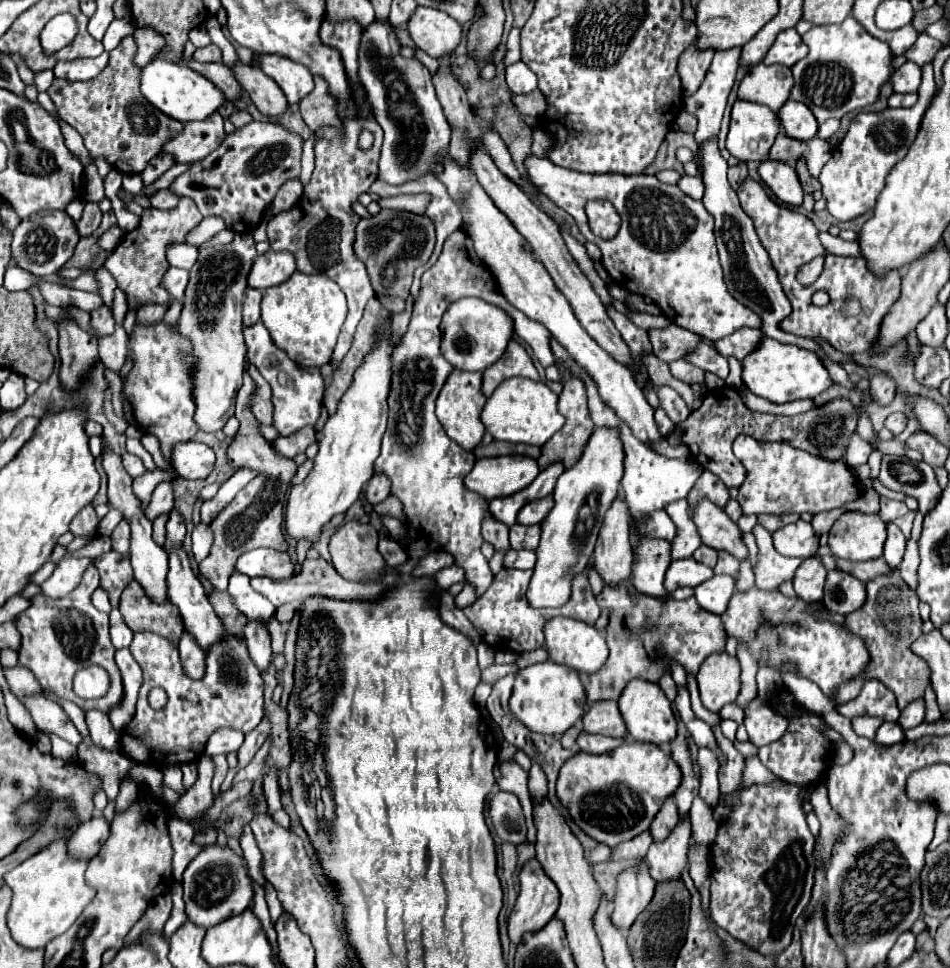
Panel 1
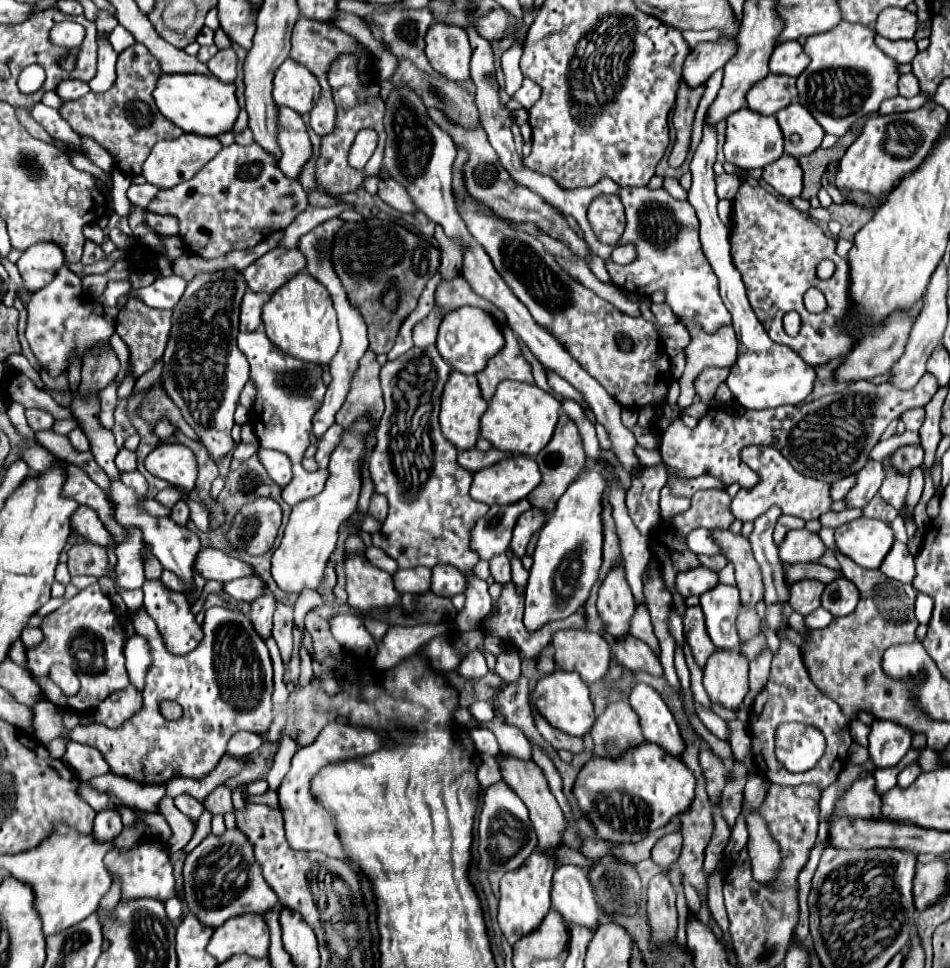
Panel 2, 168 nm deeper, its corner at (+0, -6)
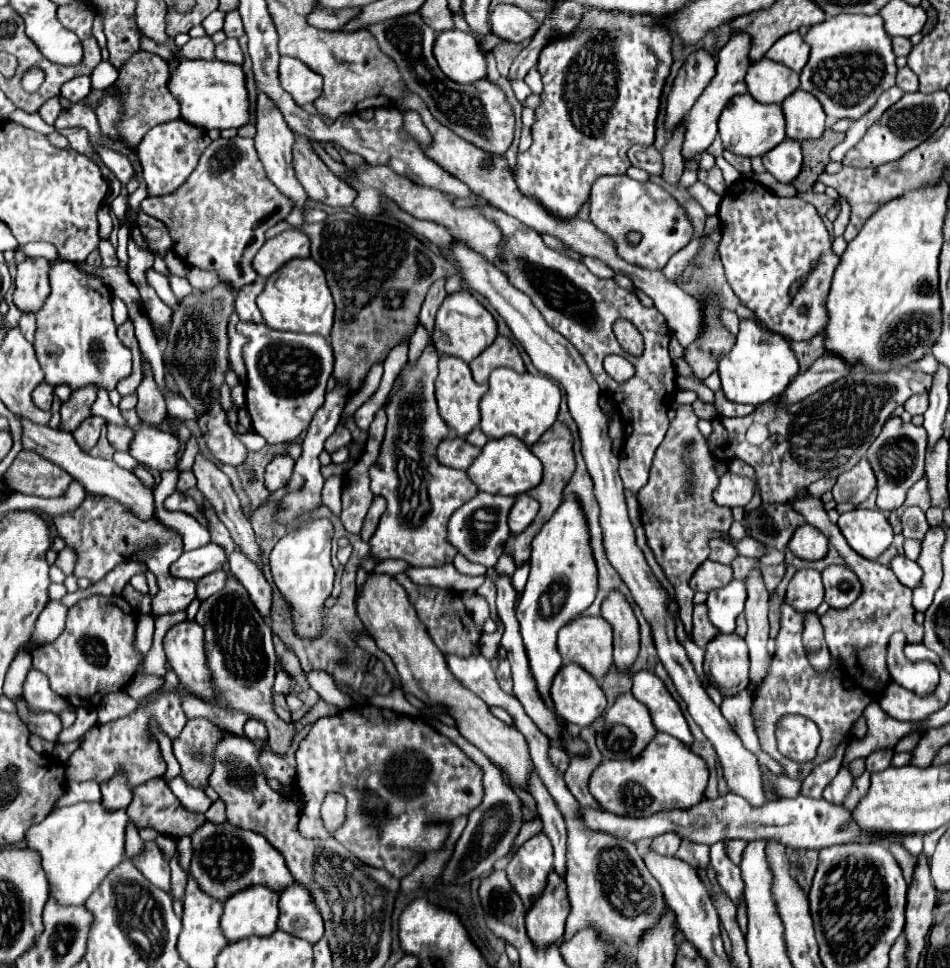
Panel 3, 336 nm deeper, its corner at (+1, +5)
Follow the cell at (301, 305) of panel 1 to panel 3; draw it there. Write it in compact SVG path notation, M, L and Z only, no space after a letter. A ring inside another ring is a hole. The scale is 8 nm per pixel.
M292 259L282 269L266 279L264 291L258 297L258 309L262 311L264 323L276 331L294 333L318 333L328 337L334 323L334 301L326 285L324 271L312 259Z

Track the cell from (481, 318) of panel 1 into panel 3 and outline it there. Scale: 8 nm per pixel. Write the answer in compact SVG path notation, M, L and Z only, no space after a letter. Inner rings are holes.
M458 291L458 293L446 295L444 303L440 305L434 331L432 331L432 343L440 353L454 355L470 363L480 351L484 351L488 345L494 343L496 335L498 335L498 327L492 313L482 303L478 303L478 299L472 293Z

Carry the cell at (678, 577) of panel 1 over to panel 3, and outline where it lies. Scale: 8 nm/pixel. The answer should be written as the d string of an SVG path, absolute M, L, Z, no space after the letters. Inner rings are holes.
M706 559L704 565L700 565L700 569L696 569L696 575L690 581L690 587L694 591L712 591L718 587L724 587L728 581L732 581L732 569L730 565L722 565L716 561Z

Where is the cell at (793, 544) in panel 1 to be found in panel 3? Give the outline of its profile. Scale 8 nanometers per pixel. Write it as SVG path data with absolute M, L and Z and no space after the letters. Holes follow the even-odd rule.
M806 523L806 525L800 525L800 529L796 529L796 533L788 543L788 549L800 559L816 561L826 555L828 539L816 527Z

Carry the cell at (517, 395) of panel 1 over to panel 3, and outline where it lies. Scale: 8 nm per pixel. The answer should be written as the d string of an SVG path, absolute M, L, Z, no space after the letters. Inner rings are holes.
M500 367L490 375L490 389L480 401L482 421L480 427L490 439L500 439L506 435L514 435L522 439L526 445L534 445L544 431L548 431L556 417L560 405L560 389L558 385L544 375L516 373L512 369Z

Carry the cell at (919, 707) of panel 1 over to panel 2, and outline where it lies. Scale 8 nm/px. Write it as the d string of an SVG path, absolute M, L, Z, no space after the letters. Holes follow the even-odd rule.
M873 720L869 734L869 760L875 768L895 766L911 748L911 732L885 720Z

